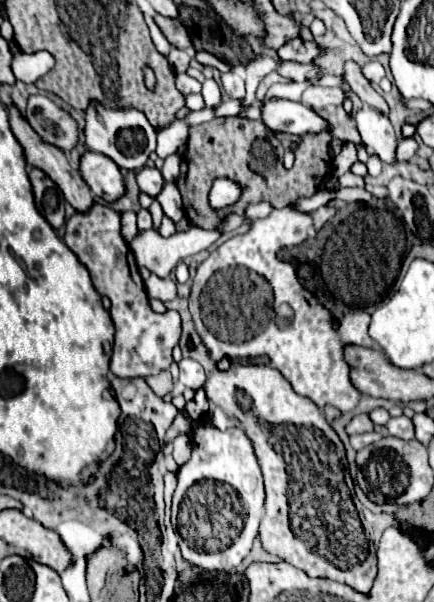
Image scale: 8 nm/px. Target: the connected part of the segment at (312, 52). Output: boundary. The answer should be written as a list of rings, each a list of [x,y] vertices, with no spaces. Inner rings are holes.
[[[301,36],[287,40],[277,50],[281,60],[291,60],[291,62],[301,62],[301,64],[309,64],[309,62],[317,60],[321,56],[321,52],[323,52],[323,48],[315,40],[303,40]]]

